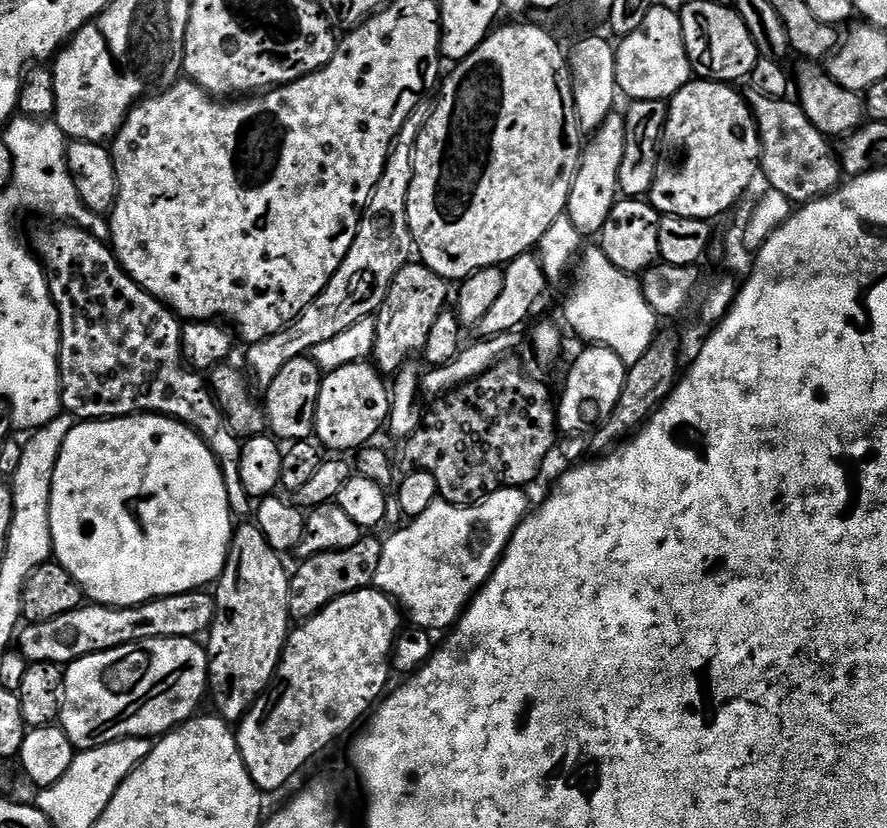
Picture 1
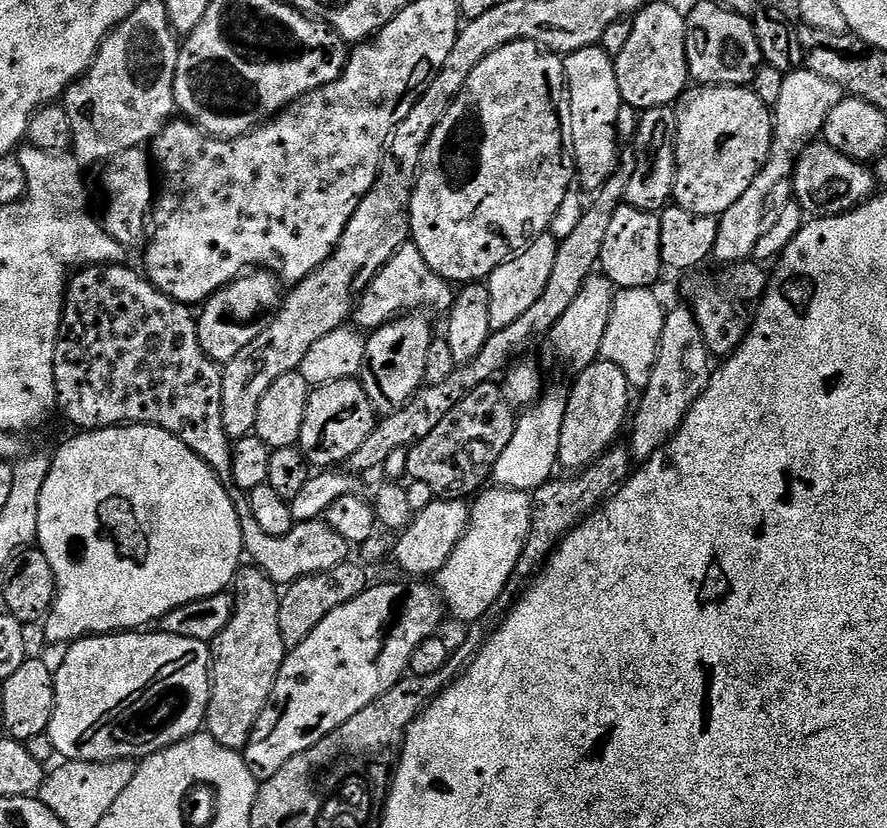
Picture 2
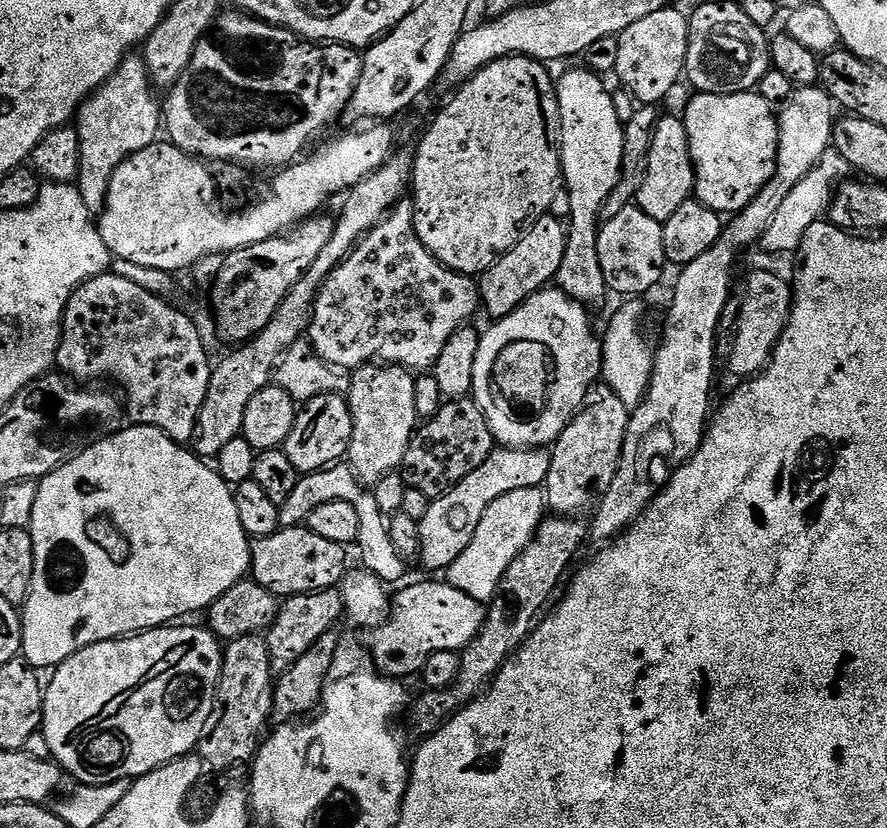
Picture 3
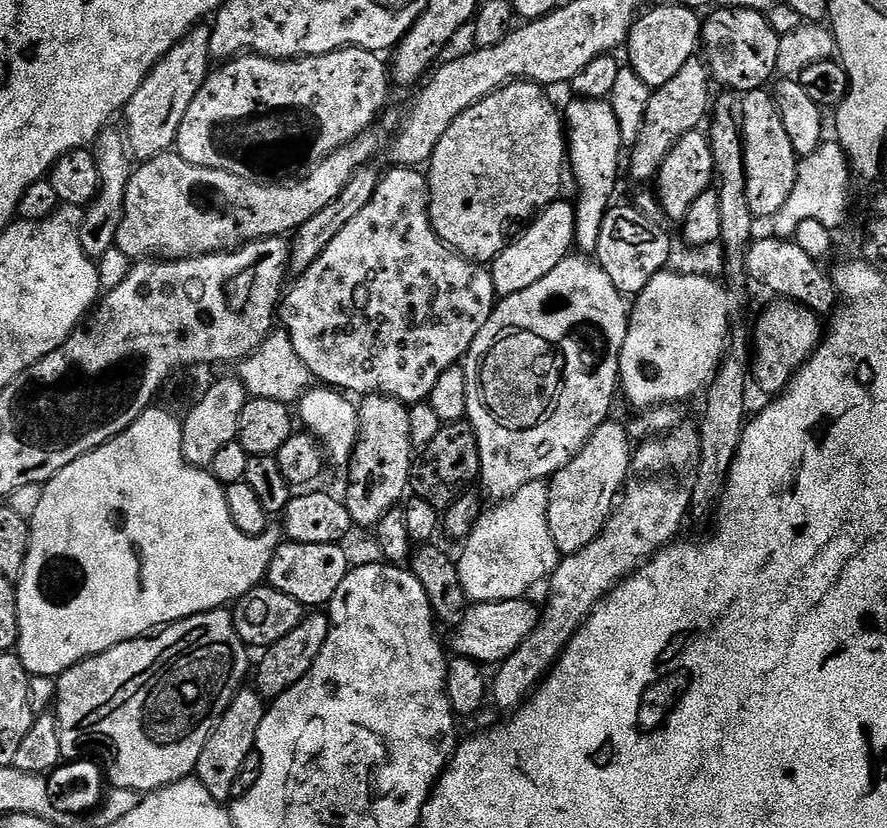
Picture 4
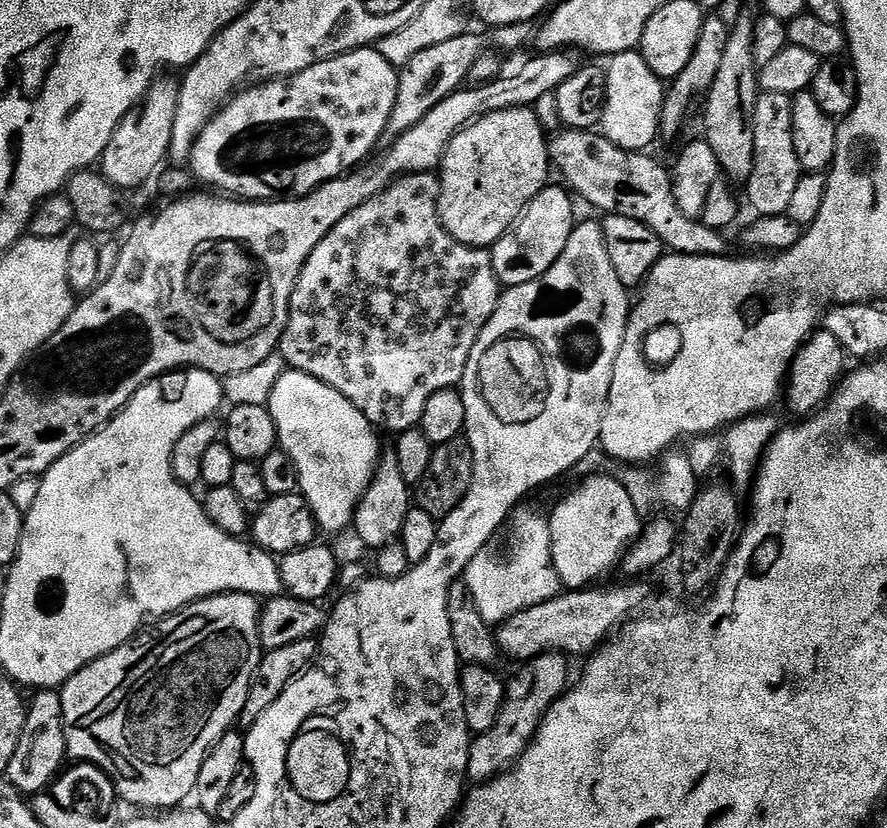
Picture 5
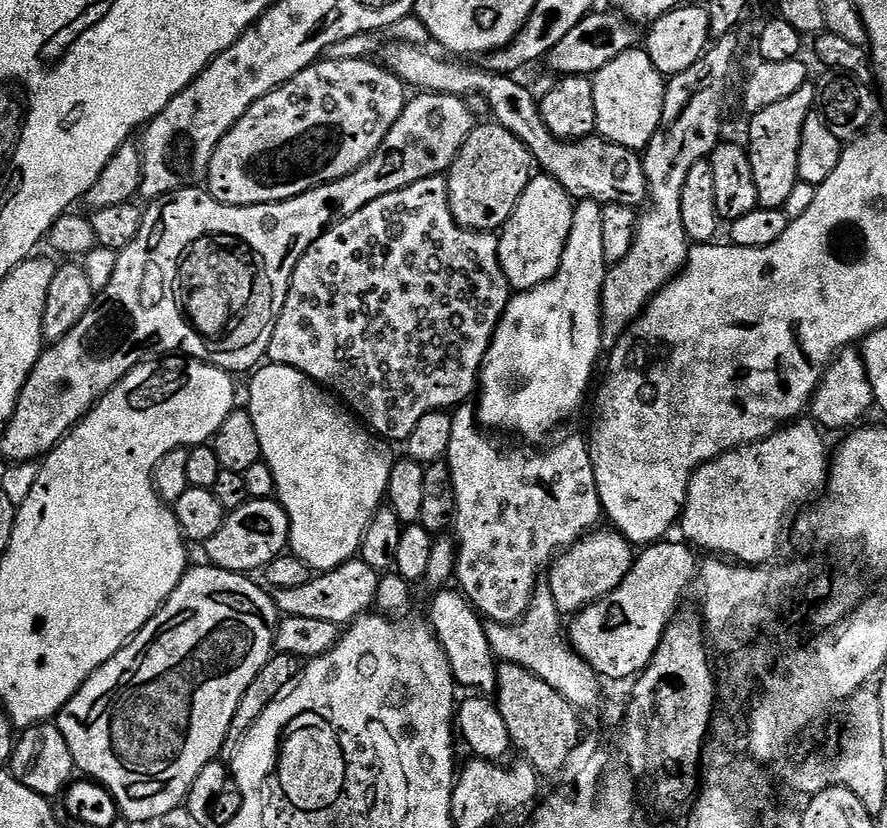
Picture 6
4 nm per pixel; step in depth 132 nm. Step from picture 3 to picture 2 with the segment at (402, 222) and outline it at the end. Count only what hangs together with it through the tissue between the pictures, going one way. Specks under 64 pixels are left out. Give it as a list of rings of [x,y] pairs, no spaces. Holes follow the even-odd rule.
[[[409,242],[396,251],[394,258],[390,258],[390,262],[386,262],[386,266],[382,266],[380,273],[370,281],[366,286],[366,290],[360,293],[354,309],[354,324],[360,330],[375,330],[384,324],[389,324],[397,316],[416,314],[421,310],[444,314],[452,307],[453,295],[453,285],[449,281],[443,280],[434,270],[430,270],[430,266],[426,266],[426,258],[422,258],[418,246]]]

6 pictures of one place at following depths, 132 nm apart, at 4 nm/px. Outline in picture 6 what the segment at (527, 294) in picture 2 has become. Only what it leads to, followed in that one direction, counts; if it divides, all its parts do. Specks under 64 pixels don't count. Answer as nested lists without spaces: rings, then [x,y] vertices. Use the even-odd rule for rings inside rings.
[[[547,174],[533,175],[526,186],[514,214],[505,222],[500,238],[500,265],[509,285],[516,290],[527,290],[546,282],[562,262],[562,250],[570,238],[574,218],[574,198],[555,179]]]

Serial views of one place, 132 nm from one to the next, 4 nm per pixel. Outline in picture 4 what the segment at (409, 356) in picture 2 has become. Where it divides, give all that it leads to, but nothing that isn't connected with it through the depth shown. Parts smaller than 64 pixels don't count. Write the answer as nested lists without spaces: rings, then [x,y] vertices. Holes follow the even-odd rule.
[[[366,396],[359,401],[360,439],[356,442],[356,449],[352,451],[352,459],[346,465],[348,493],[343,493],[342,496],[357,529],[375,529],[389,510],[405,499],[404,491],[409,491],[414,449],[410,438],[408,410],[409,405],[392,396]]]

